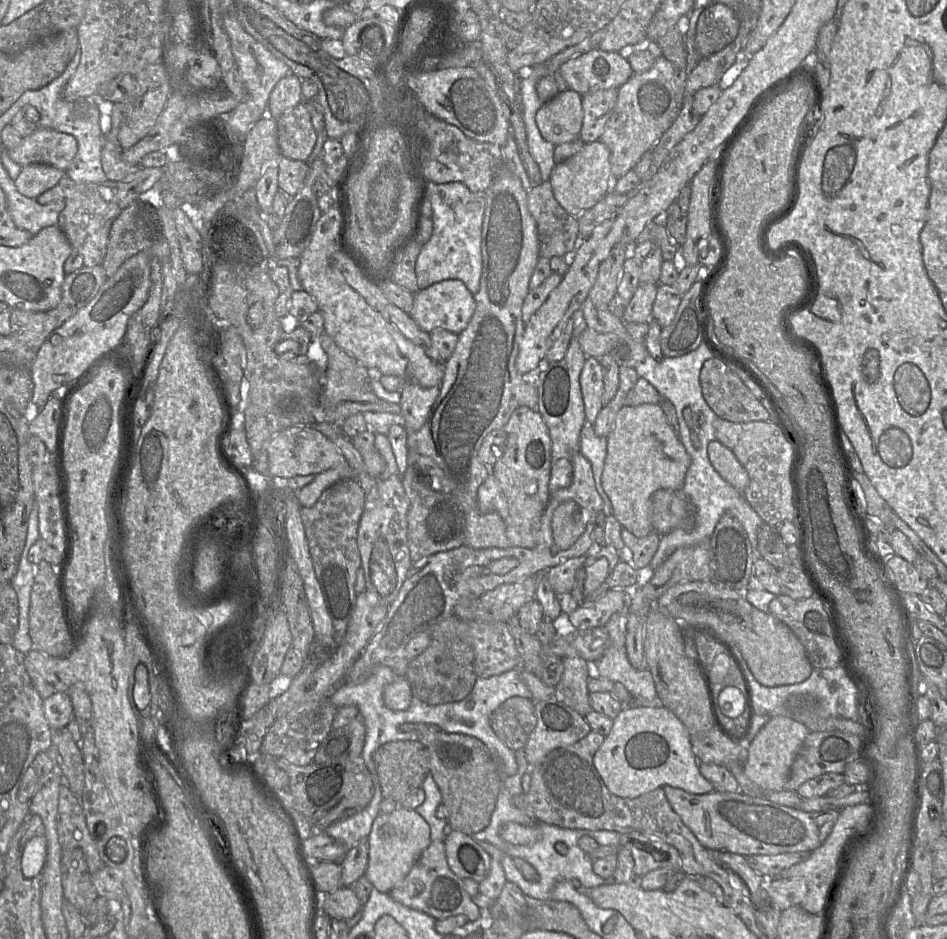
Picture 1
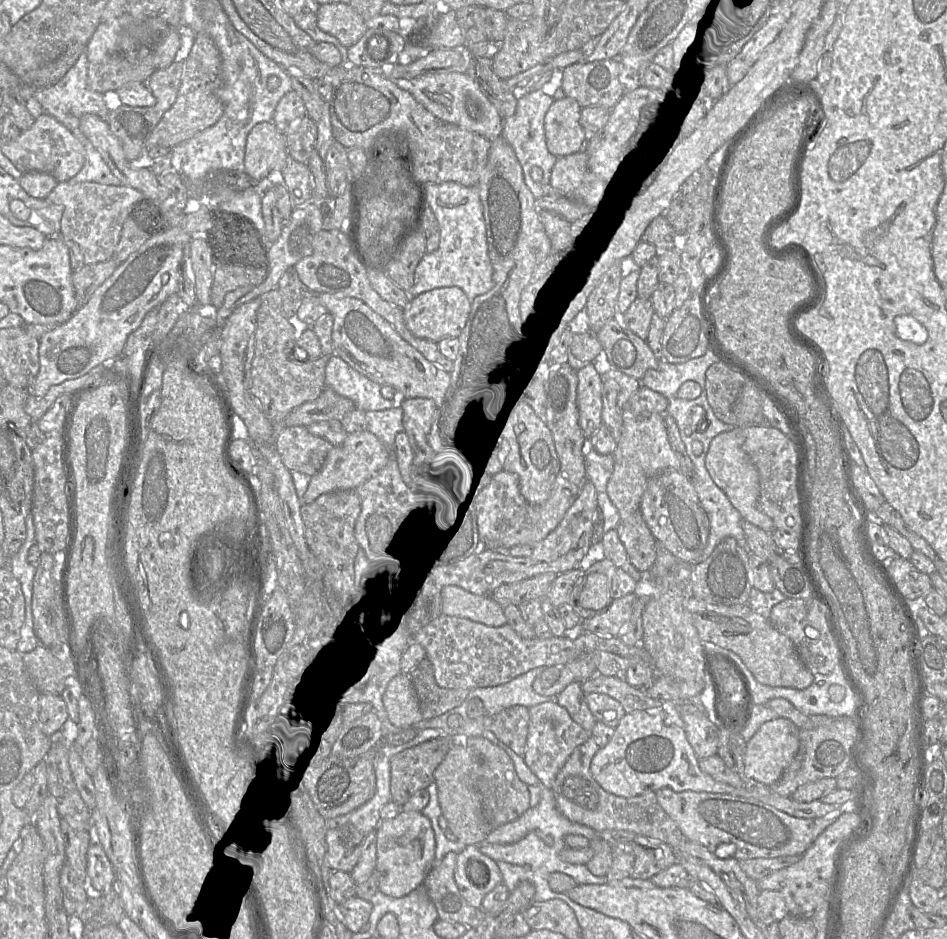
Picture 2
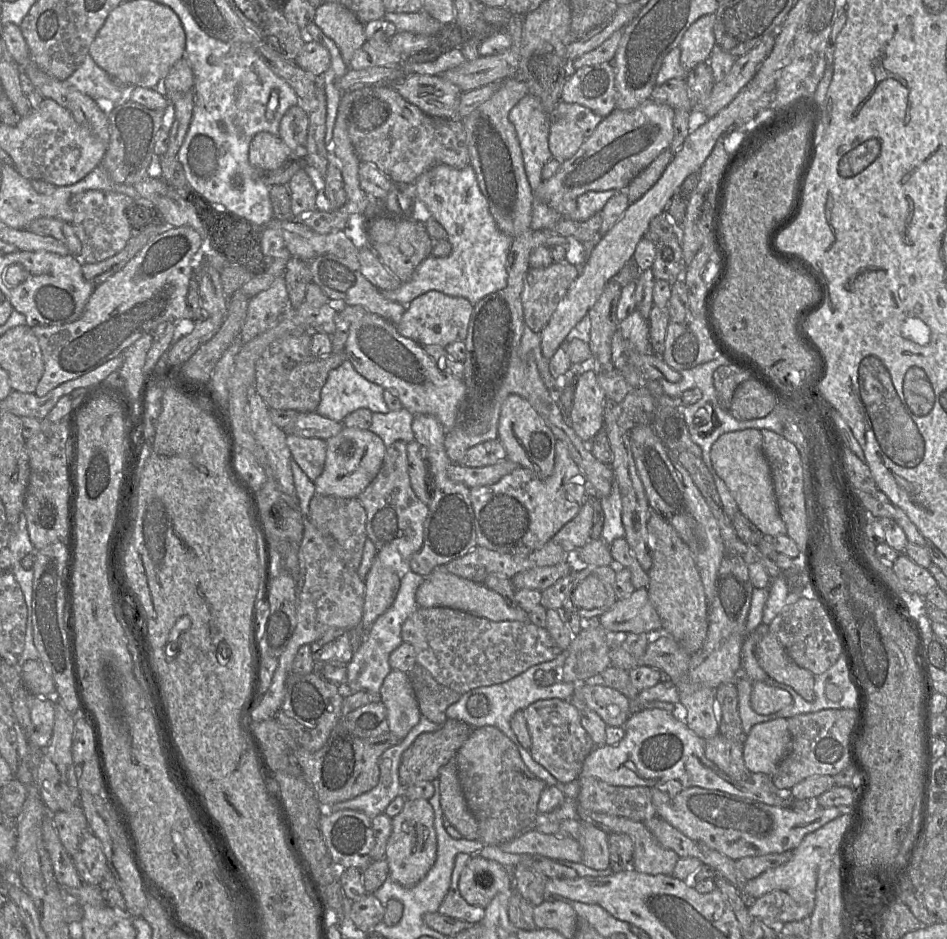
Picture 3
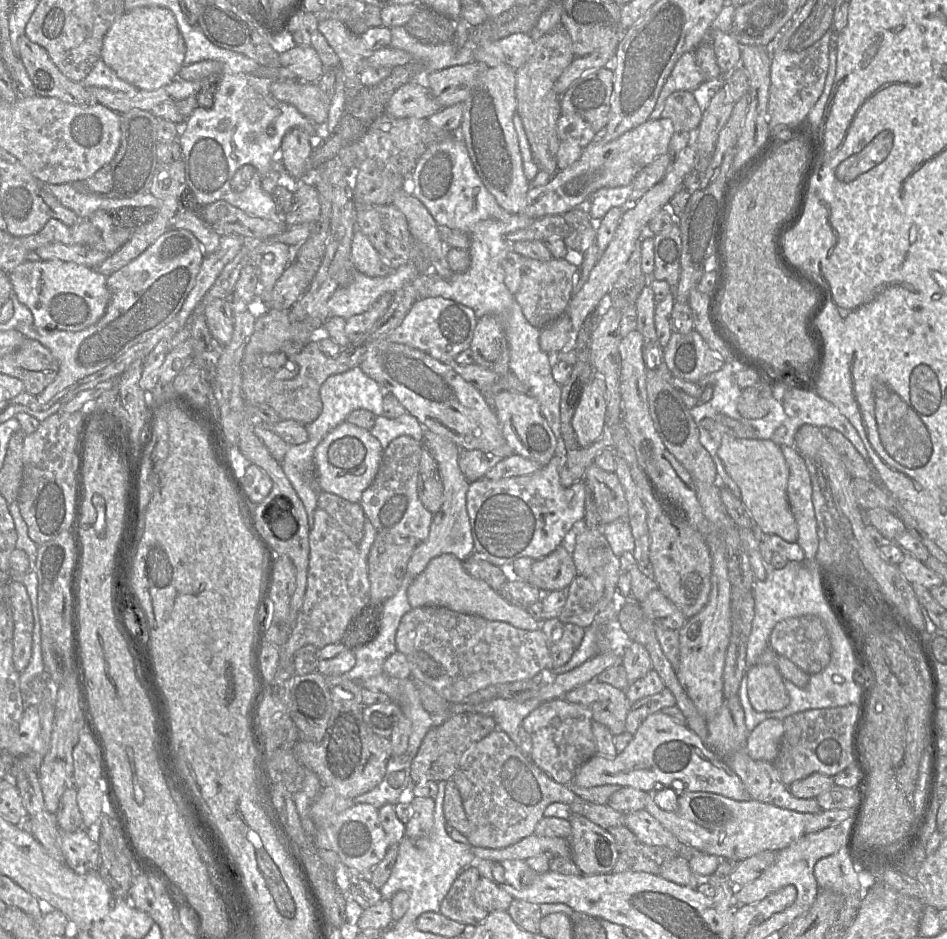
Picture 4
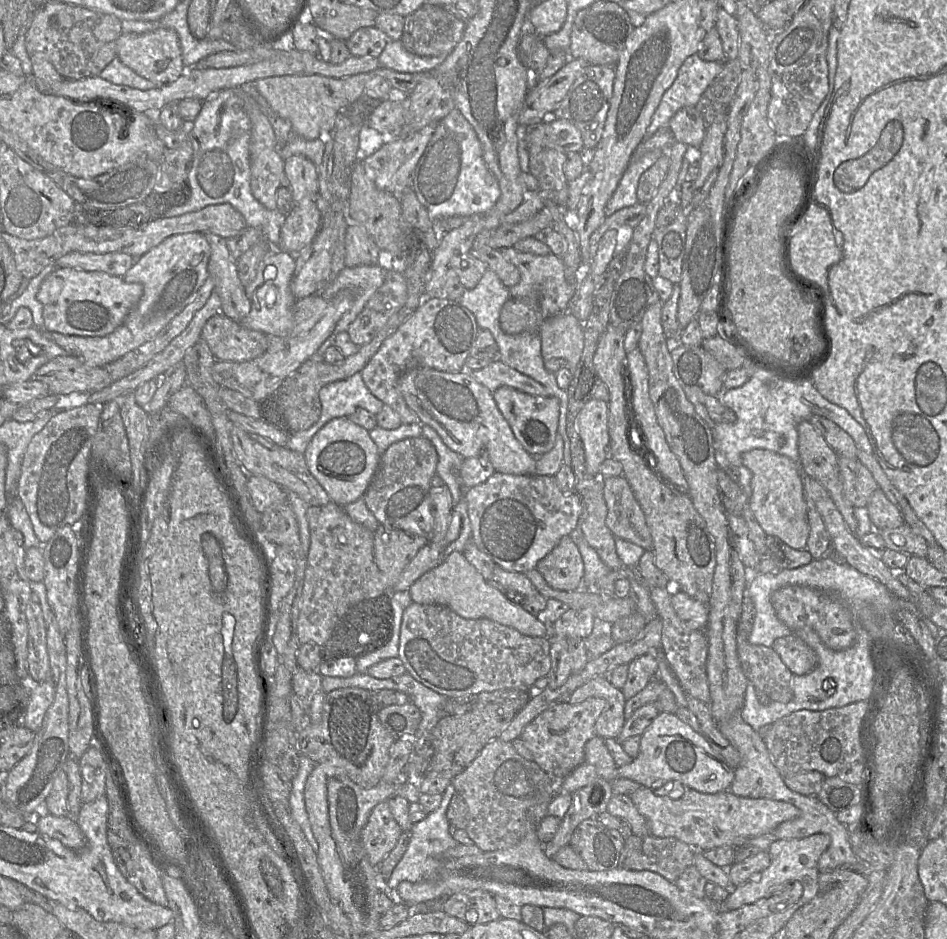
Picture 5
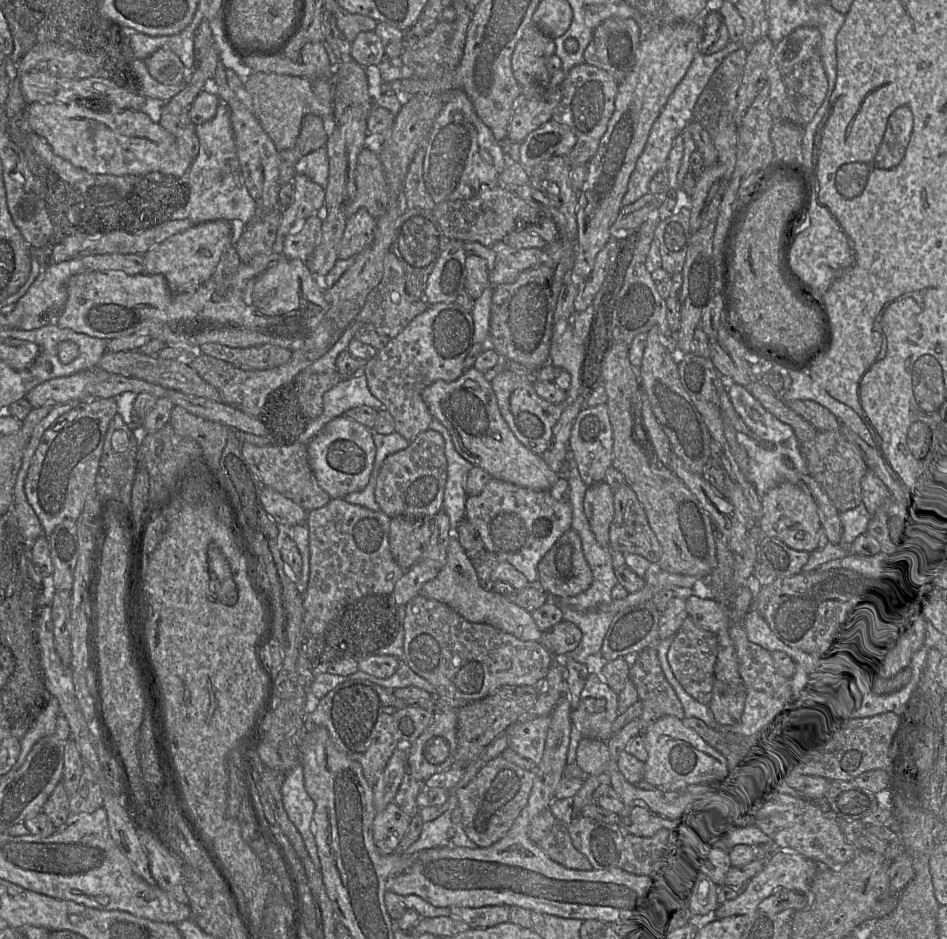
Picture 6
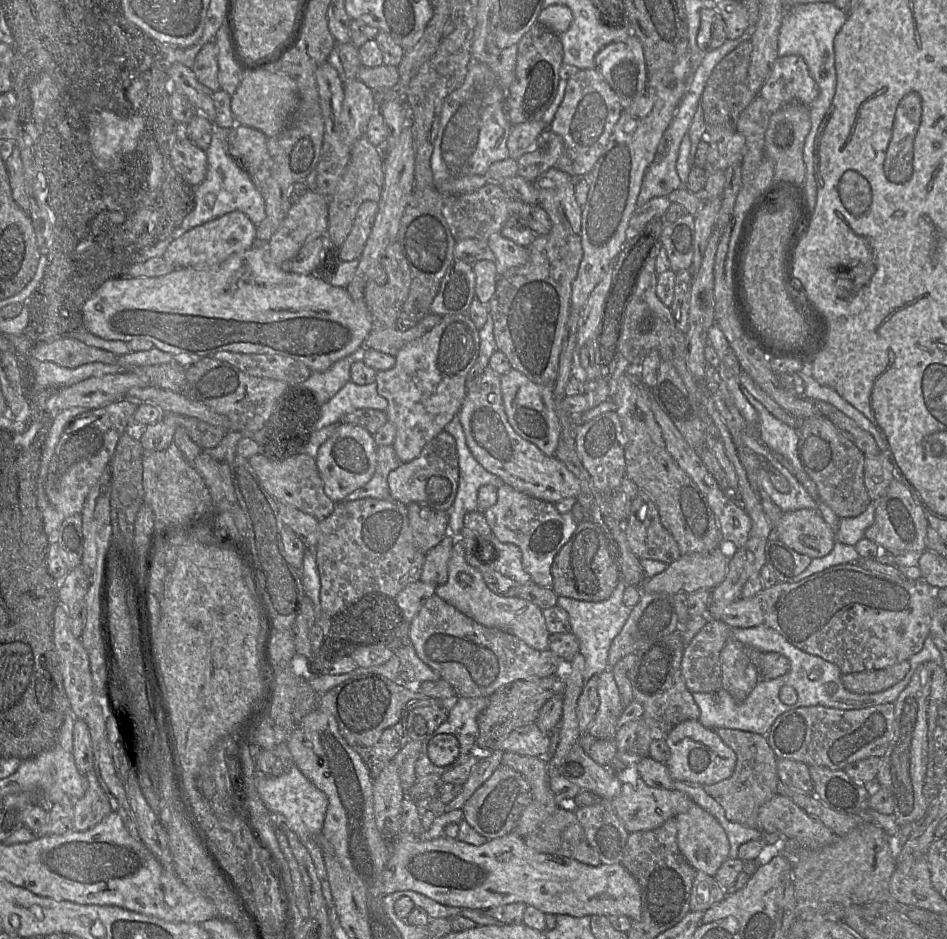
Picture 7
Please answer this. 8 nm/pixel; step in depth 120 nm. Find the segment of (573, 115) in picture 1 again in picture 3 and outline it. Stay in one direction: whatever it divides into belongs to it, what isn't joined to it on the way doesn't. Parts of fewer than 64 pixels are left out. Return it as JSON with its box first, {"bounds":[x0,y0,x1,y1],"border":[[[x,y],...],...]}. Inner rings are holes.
{"bounds":[549,120,585,163],"border":[[[552,120],[549,130],[549,149],[561,163],[571,158],[585,141],[582,131],[565,120]]]}

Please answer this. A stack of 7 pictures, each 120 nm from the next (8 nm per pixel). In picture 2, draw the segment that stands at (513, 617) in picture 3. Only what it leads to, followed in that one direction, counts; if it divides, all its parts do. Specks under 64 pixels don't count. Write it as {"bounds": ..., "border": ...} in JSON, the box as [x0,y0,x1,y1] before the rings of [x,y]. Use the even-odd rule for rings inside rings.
{"bounds":[440,583,506,626],"border":[[[452,583],[443,586],[440,613],[488,626],[506,624],[502,605],[490,594],[476,594]]]}

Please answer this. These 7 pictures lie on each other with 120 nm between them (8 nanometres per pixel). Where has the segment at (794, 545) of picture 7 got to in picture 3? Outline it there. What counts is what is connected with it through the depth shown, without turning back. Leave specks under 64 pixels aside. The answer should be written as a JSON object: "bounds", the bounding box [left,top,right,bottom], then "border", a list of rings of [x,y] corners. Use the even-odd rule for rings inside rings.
{"bounds":[710,429,786,536],"border":[[[744,429],[722,434],[713,443],[710,457],[716,473],[725,482],[739,511],[764,536],[786,535],[786,525],[777,507],[771,470],[763,451],[761,430]]]}

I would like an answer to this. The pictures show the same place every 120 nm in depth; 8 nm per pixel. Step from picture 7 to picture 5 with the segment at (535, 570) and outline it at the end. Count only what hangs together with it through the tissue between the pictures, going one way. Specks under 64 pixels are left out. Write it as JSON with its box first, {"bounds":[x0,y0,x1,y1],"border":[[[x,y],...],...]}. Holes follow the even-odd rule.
{"bounds":[465,472,582,573],"border":[[[495,472],[484,483],[465,489],[472,541],[498,566],[509,572],[527,573],[559,541],[572,533],[582,514],[578,493],[564,494],[555,476],[512,475]]]}

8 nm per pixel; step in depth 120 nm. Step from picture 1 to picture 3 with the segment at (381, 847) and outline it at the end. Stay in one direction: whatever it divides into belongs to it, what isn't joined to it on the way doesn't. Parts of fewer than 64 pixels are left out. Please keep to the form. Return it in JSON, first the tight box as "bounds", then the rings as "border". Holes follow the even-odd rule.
{"bounds":[385,800,437,888],"border":[[[406,800],[402,811],[392,818],[392,832],[387,841],[385,859],[389,876],[405,888],[415,886],[434,865],[437,856],[437,837],[434,810],[429,800]]]}

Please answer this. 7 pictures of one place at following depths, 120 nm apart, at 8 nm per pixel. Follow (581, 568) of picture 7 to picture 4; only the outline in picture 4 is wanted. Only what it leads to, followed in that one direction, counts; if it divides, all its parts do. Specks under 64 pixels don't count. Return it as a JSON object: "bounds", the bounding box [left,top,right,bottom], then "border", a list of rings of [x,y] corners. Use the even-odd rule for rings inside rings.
{"bounds":[529,544,578,593],"border":[[[561,544],[548,556],[532,564],[529,584],[542,593],[566,590],[578,575],[572,553]]]}

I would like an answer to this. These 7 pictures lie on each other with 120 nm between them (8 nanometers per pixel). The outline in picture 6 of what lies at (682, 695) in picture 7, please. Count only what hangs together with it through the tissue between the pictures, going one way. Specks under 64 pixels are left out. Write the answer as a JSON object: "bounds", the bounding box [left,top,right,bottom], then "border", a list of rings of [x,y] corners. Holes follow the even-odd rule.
{"bounds":[629,644,685,733],"border":[[[656,644],[643,649],[631,659],[629,679],[642,703],[639,716],[642,733],[663,716],[685,718],[682,703],[662,671]]]}

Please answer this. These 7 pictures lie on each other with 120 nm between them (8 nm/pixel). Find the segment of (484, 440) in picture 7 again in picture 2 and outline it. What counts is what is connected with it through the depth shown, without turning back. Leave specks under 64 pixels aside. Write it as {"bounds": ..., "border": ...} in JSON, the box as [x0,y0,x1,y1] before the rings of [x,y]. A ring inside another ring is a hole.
{"bounds":[316,293,451,408],"border":[[[329,293],[316,294],[334,318],[332,340],[335,355],[351,367],[381,386],[400,390],[405,398],[432,399],[437,408],[443,405],[451,375],[405,341],[383,317],[362,300],[336,297]]]}

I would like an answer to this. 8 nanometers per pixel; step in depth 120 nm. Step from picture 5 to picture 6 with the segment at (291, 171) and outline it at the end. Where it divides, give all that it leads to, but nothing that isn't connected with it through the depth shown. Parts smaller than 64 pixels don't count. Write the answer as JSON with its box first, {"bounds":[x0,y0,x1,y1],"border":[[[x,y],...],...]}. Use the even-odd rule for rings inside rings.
{"bounds":[277,174,325,239],"border":[[[296,174],[292,183],[295,187],[295,200],[282,210],[277,231],[284,239],[287,235],[299,231],[310,216],[322,214],[325,205],[325,189],[309,177]]]}

